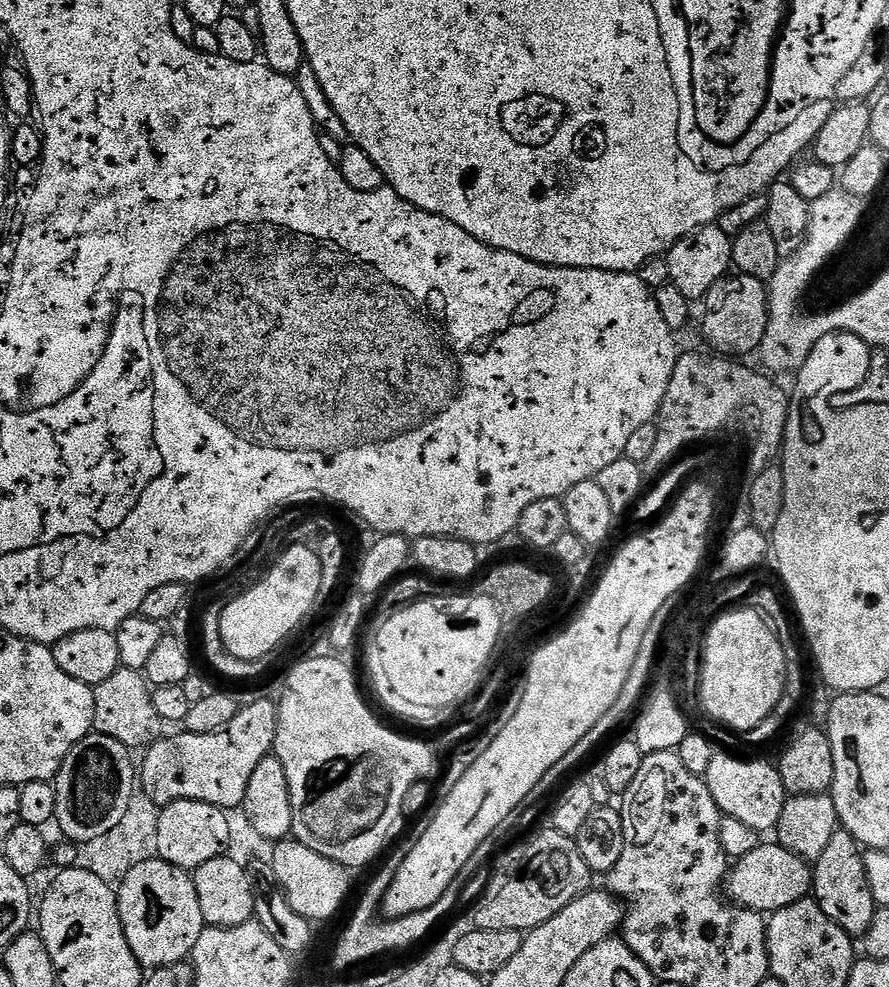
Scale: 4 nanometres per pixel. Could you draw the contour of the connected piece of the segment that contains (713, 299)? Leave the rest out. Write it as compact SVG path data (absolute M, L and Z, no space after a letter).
M741 273L724 277L710 288L702 301L702 332L713 353L742 358L759 349L768 325L767 289L765 281Z

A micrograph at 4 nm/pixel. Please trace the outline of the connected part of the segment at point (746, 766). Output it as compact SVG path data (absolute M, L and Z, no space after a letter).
M720 750L714 758L710 758L710 770L706 770L702 779L708 785L721 813L727 819L737 820L742 826L753 828L757 834L771 833L778 818L782 818L786 793L779 767L775 763L763 764L760 760L739 760L738 757L727 756Z

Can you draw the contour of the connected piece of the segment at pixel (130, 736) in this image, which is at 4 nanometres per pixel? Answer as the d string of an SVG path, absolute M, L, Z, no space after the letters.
M129 668L118 669L106 682L95 685L94 710L96 717L92 723L93 729L106 738L114 738L122 742L130 750L147 750L161 739L162 721L154 710L152 688L143 672L135 672Z

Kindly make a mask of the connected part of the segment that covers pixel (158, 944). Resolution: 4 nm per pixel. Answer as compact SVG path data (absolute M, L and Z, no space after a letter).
M159 858L130 870L118 885L116 901L126 942L130 942L130 950L144 970L185 963L206 927L192 876Z

